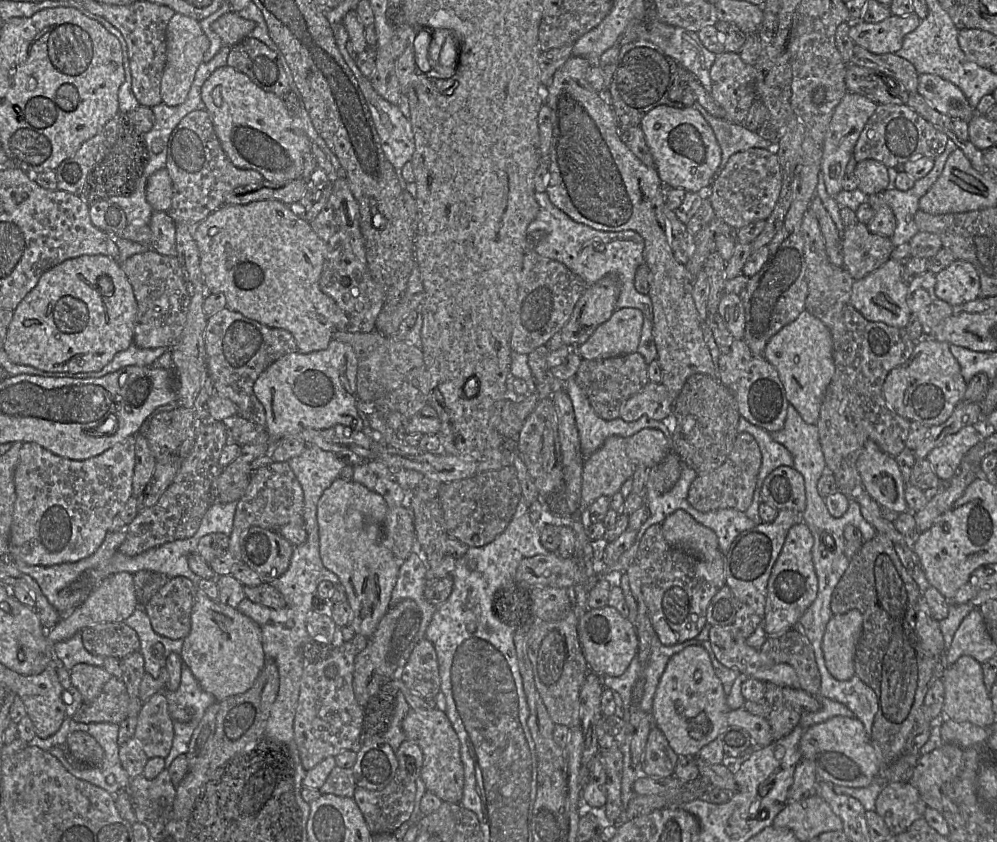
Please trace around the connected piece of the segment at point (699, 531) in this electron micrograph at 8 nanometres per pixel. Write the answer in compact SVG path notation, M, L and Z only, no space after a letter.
M677 510L664 520L662 523L662 533L669 545L697 558L712 561L716 557L725 556L719 549L719 541L715 532L698 523L684 510Z

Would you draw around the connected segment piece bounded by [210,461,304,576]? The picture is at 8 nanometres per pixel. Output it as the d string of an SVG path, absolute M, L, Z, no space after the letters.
M274 461L252 472L246 493L238 501L228 549L210 561L214 573L217 576L231 574L232 566L243 560L242 542L245 532L250 527L280 529L289 523L304 525L303 507L303 490L288 462Z

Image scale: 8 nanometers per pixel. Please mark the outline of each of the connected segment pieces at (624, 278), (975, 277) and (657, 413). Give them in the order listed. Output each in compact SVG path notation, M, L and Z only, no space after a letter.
M535 192L535 199L539 204L539 213L528 226L528 234L542 230L545 232L545 238L536 245L529 242L529 250L564 264L570 271L580 276L588 286L606 275L615 274L620 281L616 309L632 307L642 311L644 320L637 353L644 357L648 365L656 360L658 353L652 331L653 304L648 294L639 293L634 285L636 270L638 266L645 263L643 237L633 230L606 232L578 223L556 207L546 192Z
M955 260L935 277L935 295L952 307L979 298L980 278L976 268L969 262Z
M648 382L620 408L620 418L633 422L642 416L654 420L668 420L674 410L674 400L662 383Z

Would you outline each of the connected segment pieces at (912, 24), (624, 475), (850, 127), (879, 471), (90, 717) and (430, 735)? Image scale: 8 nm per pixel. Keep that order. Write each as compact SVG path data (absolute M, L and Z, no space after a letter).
M914 13L890 17L879 23L852 21L849 37L855 45L874 54L895 54L903 45L905 37L916 30L921 19Z
M611 436L584 462L581 500L590 507L599 497L612 497L631 478L635 465L626 453L626 438Z
M848 92L834 110L824 139L820 167L826 191L833 198L842 191L842 179L846 175L845 169L852 157L855 144L876 108L877 104L873 101L859 94Z
M867 441L858 457L857 469L864 489L881 507L898 513L909 511L905 499L906 484L894 457L884 453L873 441Z
M112 676L100 695L91 703L83 703L71 718L78 723L120 724L128 716L130 697L122 679Z
M410 710L402 722L406 740L416 743L423 752L420 776L427 790L444 803L459 804L463 796L464 768L460 741L446 713L441 710Z

